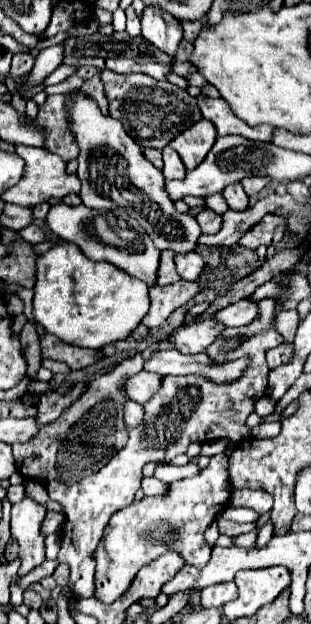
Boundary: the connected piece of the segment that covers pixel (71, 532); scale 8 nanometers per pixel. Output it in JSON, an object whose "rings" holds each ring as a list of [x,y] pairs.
{"rings":[[[262,299],[258,303],[258,321],[252,321],[244,327],[244,335],[248,335],[244,345],[240,345],[236,351],[224,351],[223,346],[218,345],[206,349],[206,355],[219,365],[238,357],[250,357],[250,365],[238,381],[232,381],[230,385],[214,385],[214,381],[206,381],[198,375],[166,375],[158,393],[154,393],[154,397],[144,405],[144,421],[138,427],[126,427],[128,443],[114,455],[114,459],[110,459],[98,473],[94,473],[94,477],[86,477],[86,481],[80,481],[78,485],[62,485],[60,481],[46,483],[50,499],[62,503],[66,513],[58,561],[70,565],[68,589],[72,595],[94,595],[94,549],[98,547],[110,517],[134,501],[142,481],[142,467],[148,461],[168,461],[170,457],[174,459],[176,455],[186,453],[192,441],[208,443],[228,437],[230,441],[238,443],[250,437],[246,419],[254,411],[254,403],[266,395],[266,377],[270,373],[270,367],[264,359],[266,349],[272,349],[284,341],[282,335],[272,327],[272,315],[274,299]]]}

